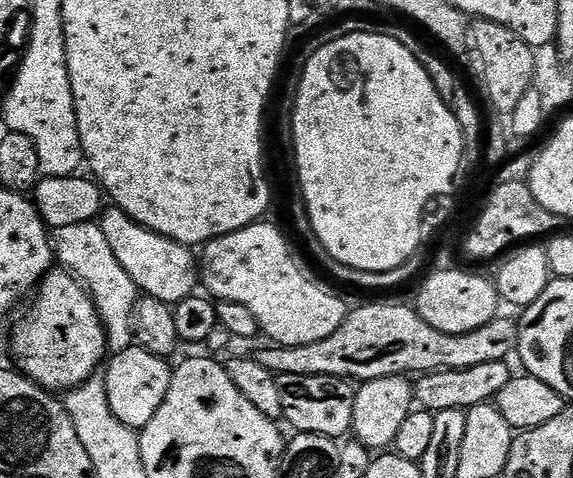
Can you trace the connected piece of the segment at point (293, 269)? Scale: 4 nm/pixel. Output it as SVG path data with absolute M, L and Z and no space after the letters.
M258 222L243 230L235 230L231 234L223 234L219 238L204 245L199 256L199 280L204 291L214 301L238 303L251 310L255 316L260 331L269 335L274 345L283 347L303 347L335 334L339 326L343 326L347 315L347 307L333 292L328 292L317 280L312 280L303 269L297 265L293 252L289 249L289 240L273 224Z

